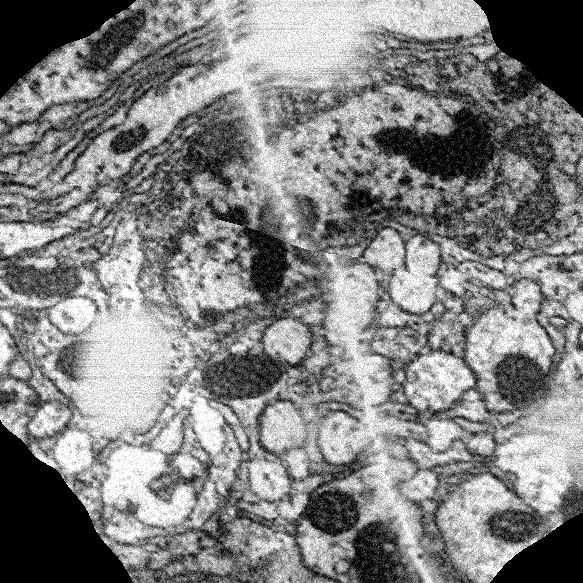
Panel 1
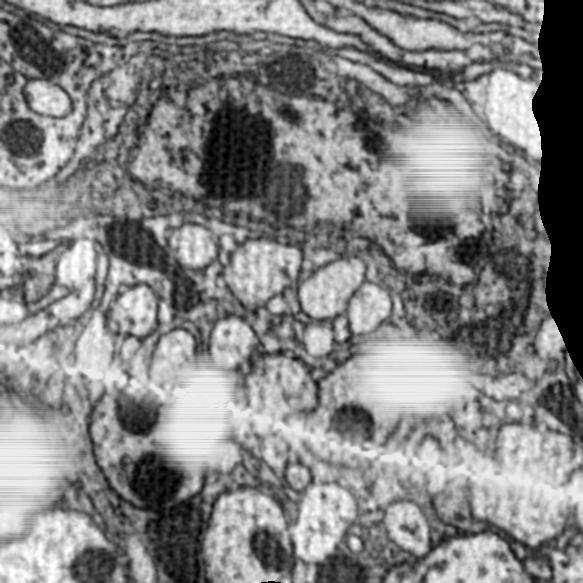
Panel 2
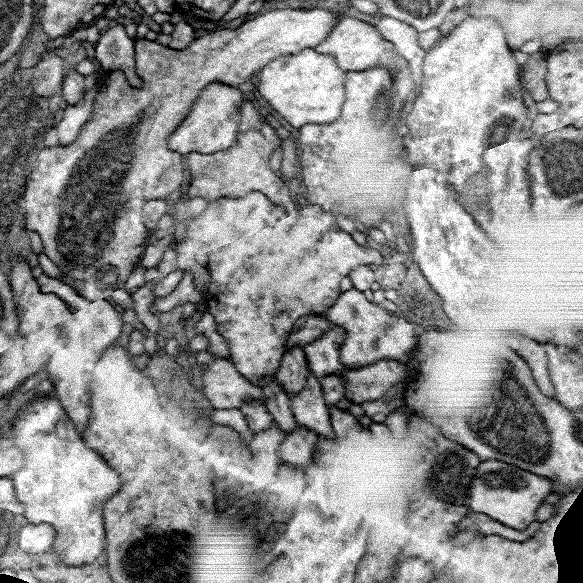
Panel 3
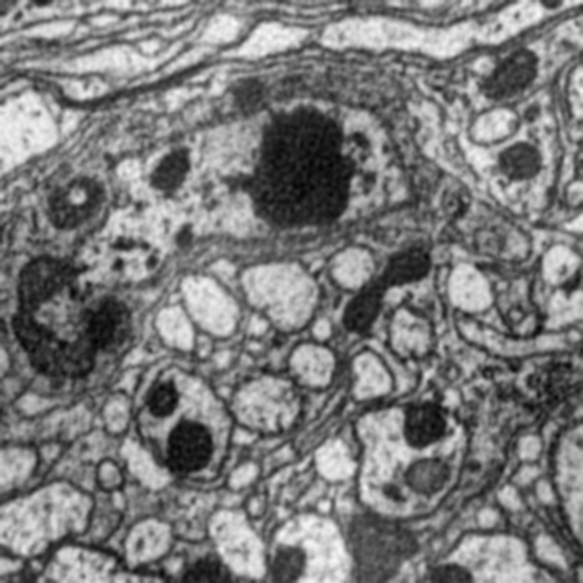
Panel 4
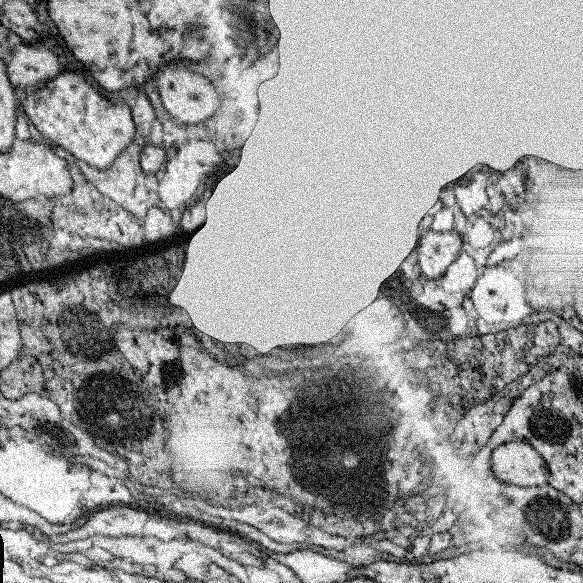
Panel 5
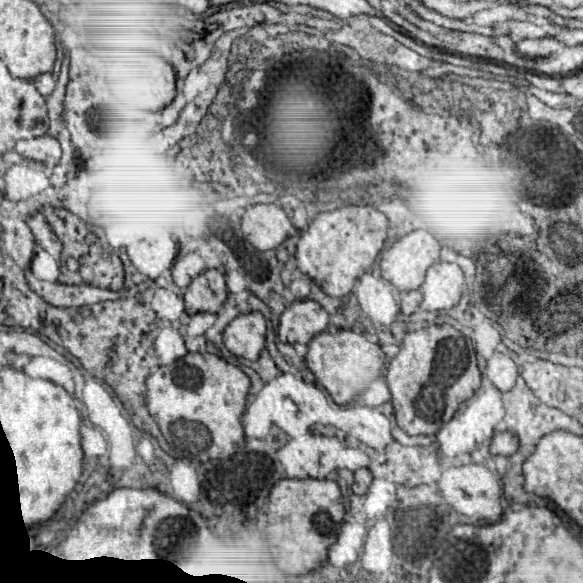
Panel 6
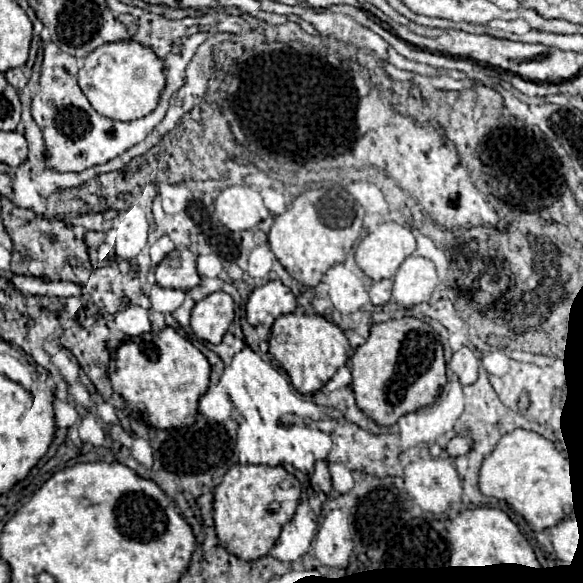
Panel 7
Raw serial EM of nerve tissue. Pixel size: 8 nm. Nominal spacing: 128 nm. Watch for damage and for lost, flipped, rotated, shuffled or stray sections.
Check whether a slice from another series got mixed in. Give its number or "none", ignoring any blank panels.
3

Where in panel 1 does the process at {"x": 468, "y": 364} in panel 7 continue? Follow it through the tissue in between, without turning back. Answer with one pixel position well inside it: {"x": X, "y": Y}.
{"x": 527, "y": 300}

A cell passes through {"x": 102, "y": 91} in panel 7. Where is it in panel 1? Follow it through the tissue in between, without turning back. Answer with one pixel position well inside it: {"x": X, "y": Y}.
{"x": 72, "y": 315}

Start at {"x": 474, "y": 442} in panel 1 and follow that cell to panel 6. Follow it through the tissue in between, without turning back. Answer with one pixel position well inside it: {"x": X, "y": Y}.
{"x": 364, "y": 479}

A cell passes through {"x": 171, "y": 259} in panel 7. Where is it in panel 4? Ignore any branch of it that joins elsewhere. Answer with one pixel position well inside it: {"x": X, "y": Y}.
{"x": 410, "y": 336}

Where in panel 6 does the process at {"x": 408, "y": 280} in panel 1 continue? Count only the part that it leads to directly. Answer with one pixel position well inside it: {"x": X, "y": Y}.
{"x": 404, "y": 265}

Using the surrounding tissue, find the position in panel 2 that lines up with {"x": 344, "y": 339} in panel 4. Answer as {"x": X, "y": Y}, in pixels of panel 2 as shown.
{"x": 200, "y": 313}

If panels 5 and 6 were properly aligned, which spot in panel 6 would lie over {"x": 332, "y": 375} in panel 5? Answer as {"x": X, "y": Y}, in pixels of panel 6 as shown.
{"x": 323, "y": 190}

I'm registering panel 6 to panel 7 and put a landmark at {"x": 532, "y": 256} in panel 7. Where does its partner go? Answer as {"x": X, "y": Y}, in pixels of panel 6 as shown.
{"x": 560, "y": 251}

